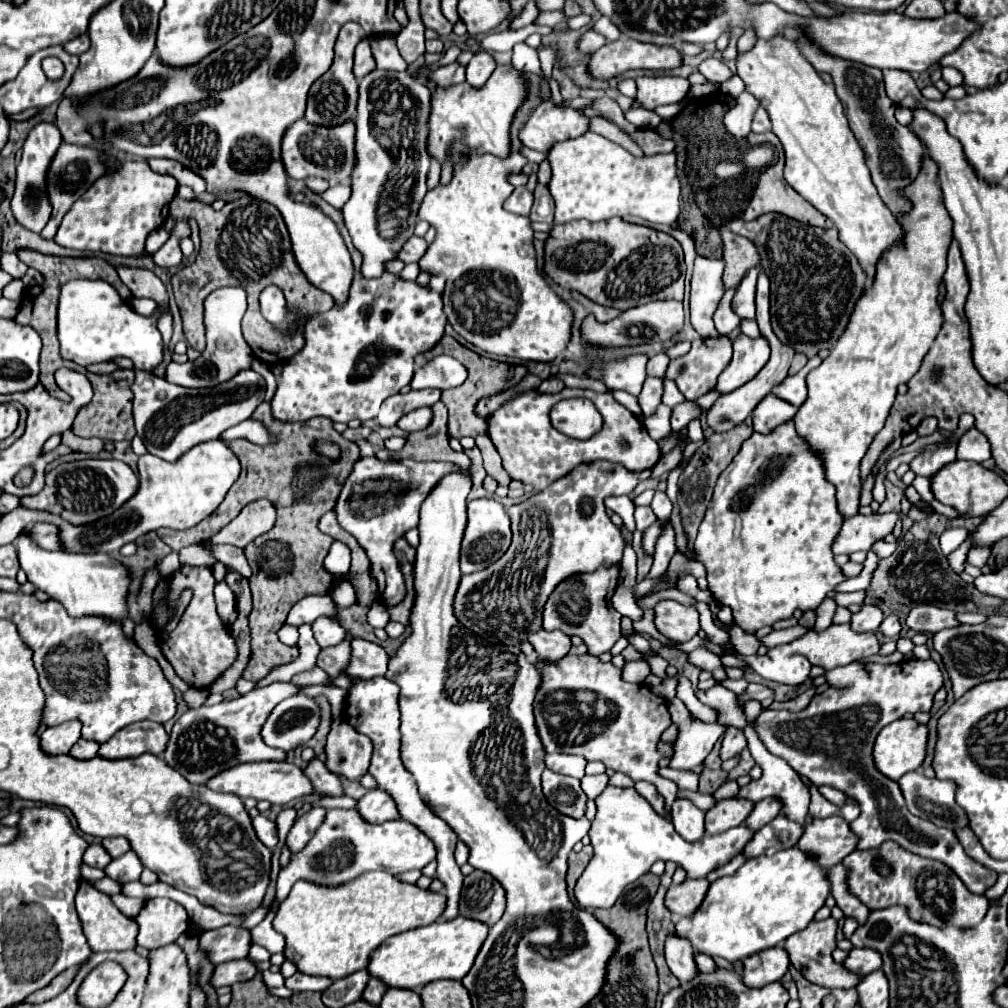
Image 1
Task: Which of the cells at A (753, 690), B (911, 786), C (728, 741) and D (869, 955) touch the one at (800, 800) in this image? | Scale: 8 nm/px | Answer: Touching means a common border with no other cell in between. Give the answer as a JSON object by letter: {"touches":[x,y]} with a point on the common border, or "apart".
{"A":{"touches":[751,699]},"B":"apart","C":{"touches":[745,737]},"D":"apart"}

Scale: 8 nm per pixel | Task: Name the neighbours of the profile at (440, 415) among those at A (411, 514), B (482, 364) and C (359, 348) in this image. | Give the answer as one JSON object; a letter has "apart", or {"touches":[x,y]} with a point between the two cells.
{"A":{"touches":[422,460]},"B":{"touches":[448,416]},"C":"apart"}

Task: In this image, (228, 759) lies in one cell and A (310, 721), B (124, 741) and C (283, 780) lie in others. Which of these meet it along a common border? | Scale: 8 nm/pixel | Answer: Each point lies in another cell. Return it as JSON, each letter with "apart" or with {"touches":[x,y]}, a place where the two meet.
{"A":{"touches":[267,718]},"B":{"touches":[166,745]},"C":{"touches":[242,763]}}

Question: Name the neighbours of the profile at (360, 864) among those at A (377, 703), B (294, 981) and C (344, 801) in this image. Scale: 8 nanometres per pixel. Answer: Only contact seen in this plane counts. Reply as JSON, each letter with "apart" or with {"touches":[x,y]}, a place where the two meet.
{"A":{"touches":[423,833]},"B":"apart","C":{"touches":[342,808]}}

